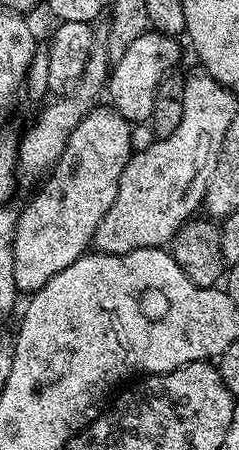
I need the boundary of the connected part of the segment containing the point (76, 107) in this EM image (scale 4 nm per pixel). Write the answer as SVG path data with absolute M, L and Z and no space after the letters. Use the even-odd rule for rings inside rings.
M95 47L89 55L89 63L85 63L83 78L76 83L70 93L56 96L55 101L48 100L43 110L39 113L39 118L32 125L17 145L17 165L20 170L27 173L39 173L42 169L50 170L59 161L59 156L65 151L69 135L85 119L87 114L92 112L95 100L99 93L104 92L109 76L109 62L107 60L107 50L103 47Z

